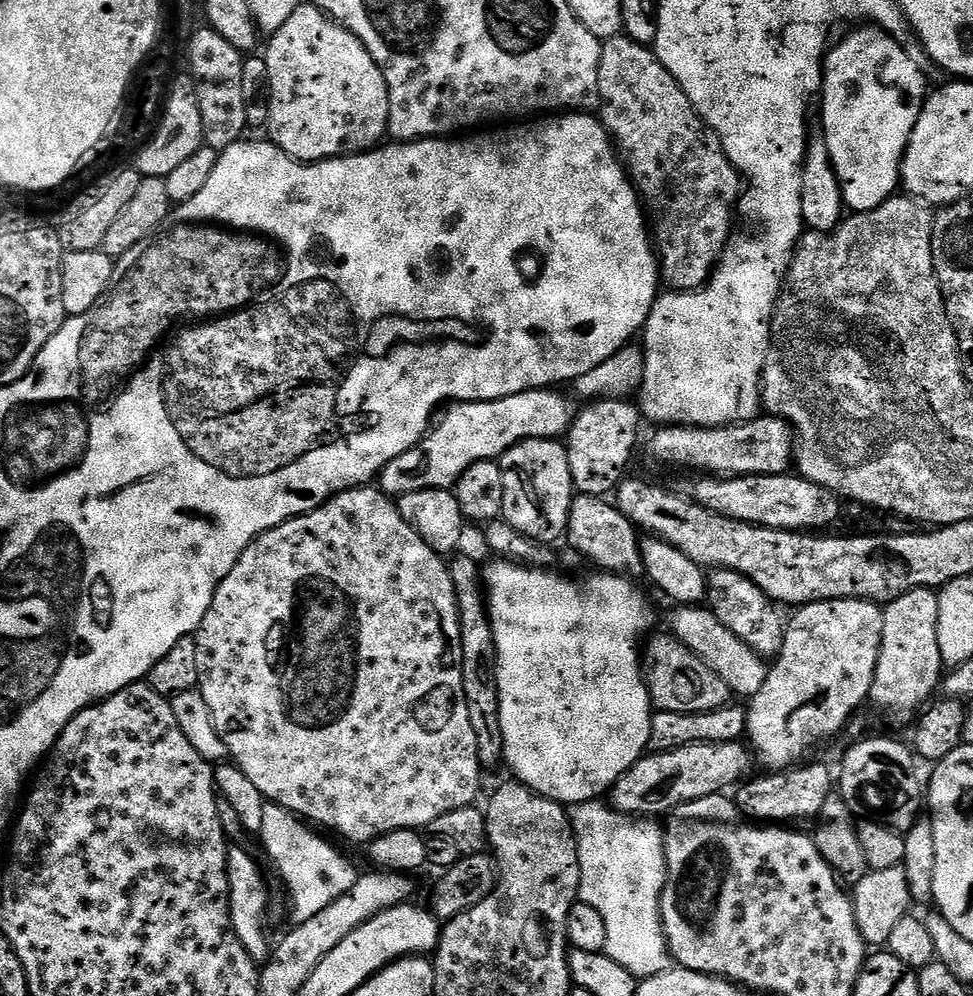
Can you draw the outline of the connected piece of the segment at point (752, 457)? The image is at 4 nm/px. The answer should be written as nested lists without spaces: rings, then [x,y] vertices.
[[[761,414],[743,424],[730,424],[726,428],[698,428],[695,426],[664,426],[652,436],[648,452],[668,468],[697,468],[700,474],[726,476],[782,476],[793,467],[796,438],[788,421]]]

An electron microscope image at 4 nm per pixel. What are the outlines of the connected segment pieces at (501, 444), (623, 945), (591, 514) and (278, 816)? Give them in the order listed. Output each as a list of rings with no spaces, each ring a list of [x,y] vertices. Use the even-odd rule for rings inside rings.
[[[533,390],[530,392],[519,392],[513,396],[507,396],[501,400],[478,400],[475,402],[456,402],[447,409],[448,413],[440,420],[440,425],[433,427],[429,431],[427,436],[423,436],[422,439],[416,443],[410,450],[406,450],[406,454],[398,454],[398,458],[394,458],[394,462],[387,464],[383,470],[378,473],[378,487],[380,491],[386,493],[387,496],[393,498],[399,498],[405,496],[408,492],[414,490],[430,490],[431,488],[447,488],[451,489],[455,485],[456,479],[467,470],[468,467],[474,466],[474,462],[482,462],[483,460],[494,460],[499,461],[500,457],[504,455],[506,450],[510,450],[515,444],[520,444],[523,440],[555,440],[563,437],[567,433],[568,429],[572,426],[574,419],[574,407],[563,396],[563,391],[560,390]]]
[[[587,800],[571,805],[567,809],[568,820],[572,823],[572,833],[576,835],[578,862],[580,863],[579,903],[594,906],[606,922],[606,946],[604,952],[618,966],[626,966],[630,974],[637,978],[653,976],[673,967],[674,961],[664,941],[660,926],[660,893],[668,874],[668,859],[664,853],[665,829],[660,828],[655,819],[639,816],[624,816],[615,808],[600,800]]]
[[[590,494],[573,495],[566,544],[578,555],[585,556],[590,563],[597,564],[601,573],[623,576],[633,582],[639,581],[644,576],[641,539],[636,525],[622,514],[622,510],[611,499]]]
[[[271,802],[264,806],[264,848],[270,859],[276,863],[288,892],[292,895],[293,921],[299,922],[314,918],[335,899],[341,898],[354,886],[358,870],[328,840],[319,836],[301,817],[289,812],[280,804]]]

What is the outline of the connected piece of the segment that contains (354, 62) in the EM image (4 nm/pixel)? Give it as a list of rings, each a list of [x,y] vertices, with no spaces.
[[[305,2],[290,14],[290,19],[282,25],[282,30],[271,33],[268,44],[268,52],[263,53],[264,61],[268,67],[268,126],[266,136],[271,143],[280,147],[290,158],[301,160],[303,164],[316,164],[319,160],[335,160],[337,156],[355,156],[361,152],[369,151],[381,143],[388,136],[388,119],[390,118],[390,90],[378,62],[362,46],[359,38],[350,30],[346,30],[343,24],[333,20],[331,16],[317,8],[315,3]]]

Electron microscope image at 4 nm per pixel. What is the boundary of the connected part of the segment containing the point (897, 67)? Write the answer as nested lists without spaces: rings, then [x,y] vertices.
[[[856,26],[845,40],[829,47],[824,57],[824,129],[822,135],[838,174],[845,205],[853,213],[869,212],[886,202],[901,187],[900,164],[908,139],[918,122],[930,88],[924,85],[926,73],[914,66],[908,49],[890,34],[875,26]]]

